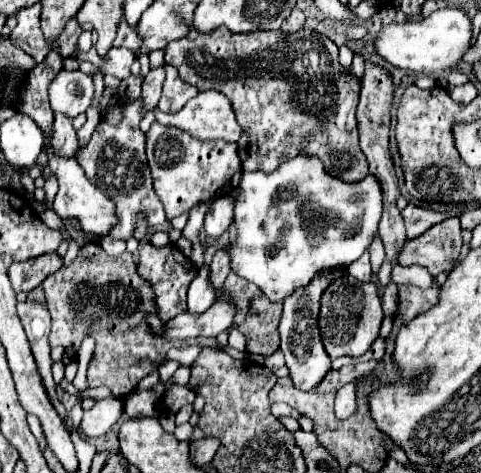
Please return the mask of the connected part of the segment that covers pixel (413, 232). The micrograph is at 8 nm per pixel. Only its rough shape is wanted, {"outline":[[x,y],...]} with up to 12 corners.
{"outline":[[407,204],[407,238],[417,238],[425,230],[449,216],[461,216],[461,208],[433,212]]}

